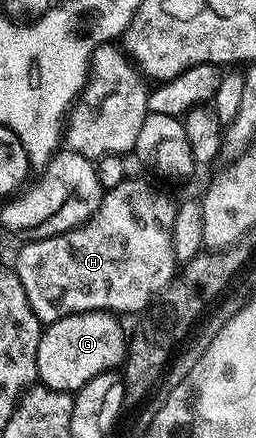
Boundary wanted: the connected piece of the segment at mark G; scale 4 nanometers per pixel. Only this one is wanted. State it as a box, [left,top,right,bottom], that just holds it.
[36,311,127,394]

